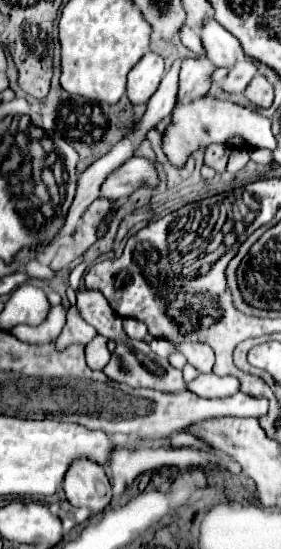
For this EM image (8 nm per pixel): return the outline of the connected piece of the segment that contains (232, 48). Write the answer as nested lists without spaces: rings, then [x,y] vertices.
[[[214,17],[206,19],[200,29],[200,39],[206,51],[206,57],[212,59],[216,67],[232,67],[240,51],[240,41],[228,33]]]

